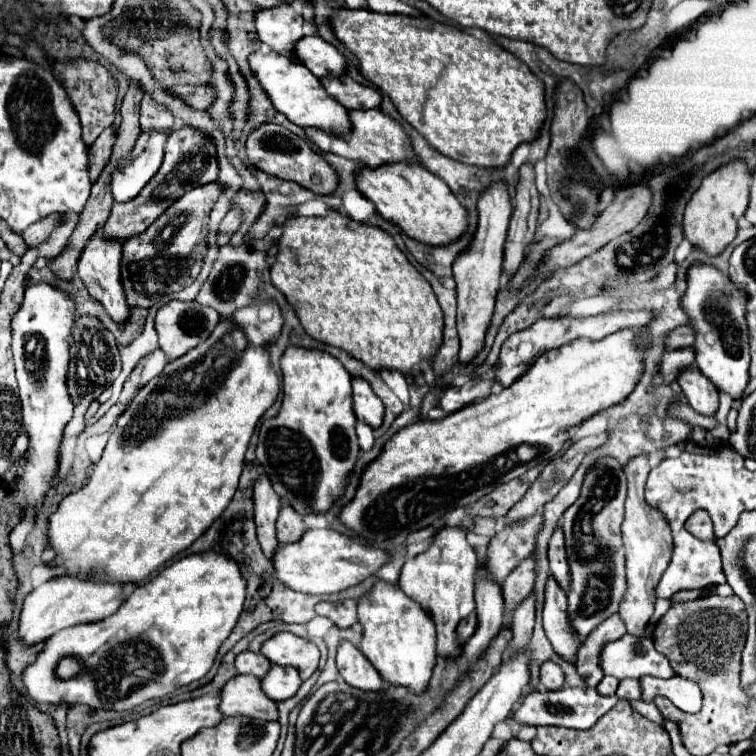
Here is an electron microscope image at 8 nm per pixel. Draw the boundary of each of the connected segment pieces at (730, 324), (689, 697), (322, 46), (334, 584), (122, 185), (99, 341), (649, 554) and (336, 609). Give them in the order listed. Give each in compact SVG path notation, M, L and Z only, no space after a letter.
M694 265L688 271L688 289L682 297L682 305L686 315L690 317L690 325L696 329L696 367L714 383L714 387L722 393L728 393L732 399L742 399L744 389L750 381L750 353L748 353L748 327L744 321L744 301L746 295L738 291L732 281L710 265Z
M642 677L640 683L642 683L642 699L644 701L652 701L656 695L662 695L662 697L670 699L684 713L696 713L702 707L700 687L698 687L698 683L694 683L690 679Z
M304 37L296 43L296 59L316 77L340 77L348 71L346 57L322 37Z
M310 529L302 535L300 543L278 547L272 563L278 579L290 589L310 595L328 595L350 589L376 575L378 569L388 563L388 553L332 529Z
M142 131L138 135L132 153L124 157L112 171L110 189L114 201L124 203L136 197L142 187L156 175L162 165L168 135L168 131Z
M80 315L72 329L70 343L70 369L68 369L68 393L74 403L74 417L66 425L64 437L78 435L84 429L84 413L88 405L100 397L100 393L118 377L120 373L120 351L114 335L104 329L104 325L92 315Z
M638 455L634 457L624 473L628 479L628 499L626 499L626 515L622 523L622 539L626 549L626 573L628 573L628 591L624 593L624 599L620 603L620 619L626 625L626 633L642 637L644 629L654 613L654 601L656 601L656 583L660 581L660 575L666 571L670 557L672 557L672 531L668 527L668 521L664 519L662 511L656 511L650 507L644 499L644 485L648 479L648 457Z
M346 599L342 603L326 603L326 601L322 601L322 603L318 603L314 607L314 611L318 615L322 615L322 617L332 619L338 627L346 629L346 627L352 627L358 621L356 605L358 605L356 599Z

